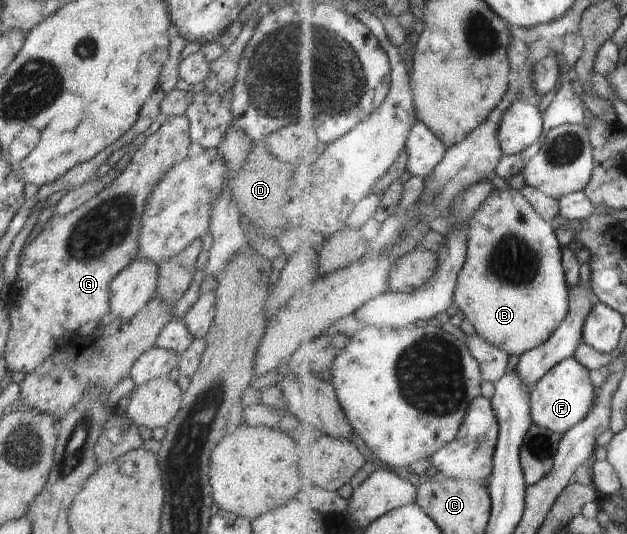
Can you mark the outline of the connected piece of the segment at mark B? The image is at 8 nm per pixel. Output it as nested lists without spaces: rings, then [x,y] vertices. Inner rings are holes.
[[[509,187],[496,189],[494,195],[479,209],[469,229],[468,261],[459,277],[455,302],[484,339],[522,357],[543,346],[566,322],[570,315],[570,281],[564,264],[564,247],[557,239],[555,227],[538,213],[521,190]]]

